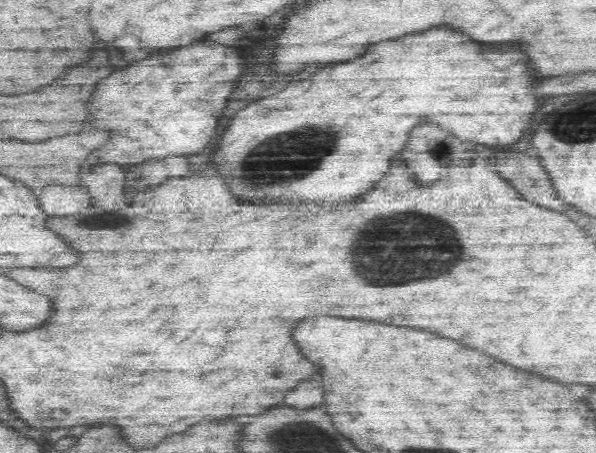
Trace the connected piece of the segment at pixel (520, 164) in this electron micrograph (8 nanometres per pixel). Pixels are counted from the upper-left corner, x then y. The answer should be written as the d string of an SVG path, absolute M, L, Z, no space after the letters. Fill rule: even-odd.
M498 151L492 157L498 175L518 189L524 199L548 209L568 207L556 197L552 183L538 159L512 151Z

